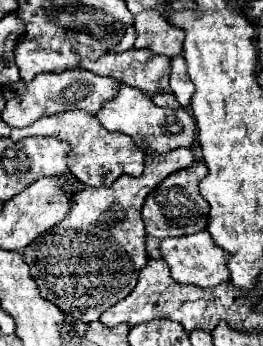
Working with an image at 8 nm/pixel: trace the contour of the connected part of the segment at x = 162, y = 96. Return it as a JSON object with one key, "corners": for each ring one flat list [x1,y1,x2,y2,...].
{"corners":[[160,92,160,94,152,96,152,100,154,100,154,104,158,104,158,106,164,106,164,108,181,108,181,105,178,104,178,100,176,100,176,96,174,96,172,93]]}

